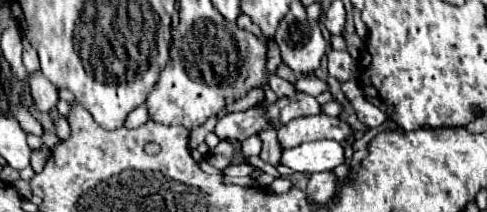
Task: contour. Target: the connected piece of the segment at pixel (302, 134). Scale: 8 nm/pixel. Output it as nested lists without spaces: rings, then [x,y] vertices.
[[[309,115],[309,117],[291,119],[287,125],[281,125],[277,131],[277,141],[281,149],[293,149],[301,143],[317,139],[345,141],[351,133],[353,133],[351,127],[339,117]]]

